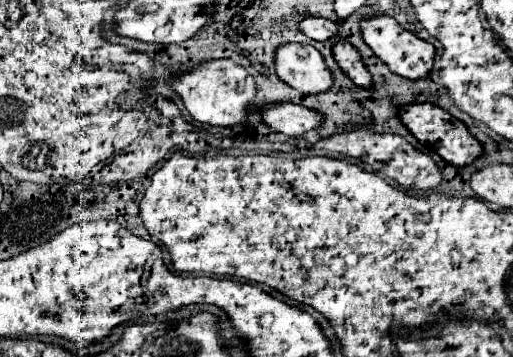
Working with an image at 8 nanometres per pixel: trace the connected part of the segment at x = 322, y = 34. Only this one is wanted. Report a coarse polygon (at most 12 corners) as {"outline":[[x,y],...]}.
{"outline":[[305,17],[299,29],[315,39],[333,39],[337,23]]}

